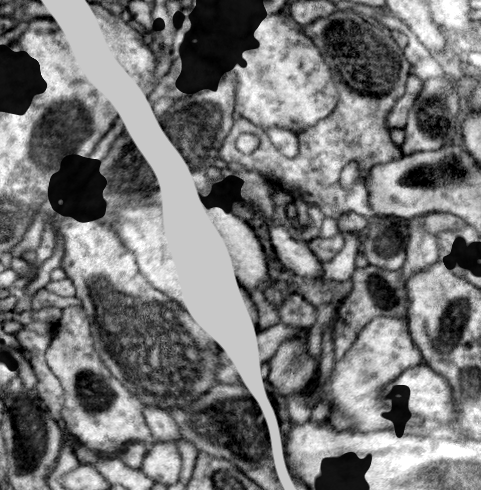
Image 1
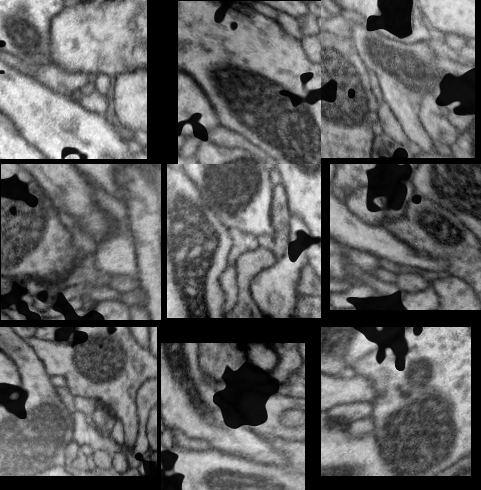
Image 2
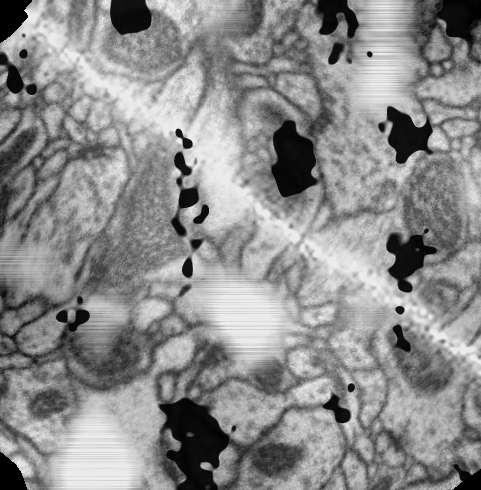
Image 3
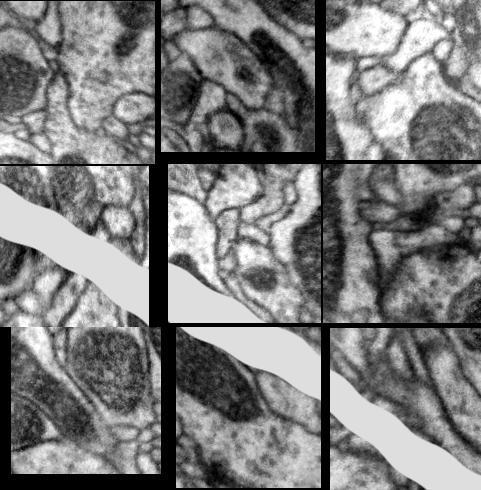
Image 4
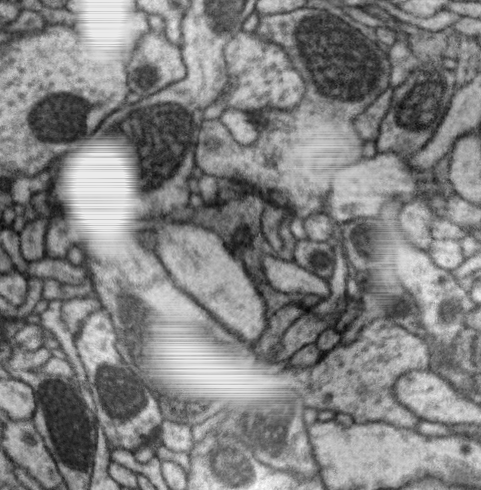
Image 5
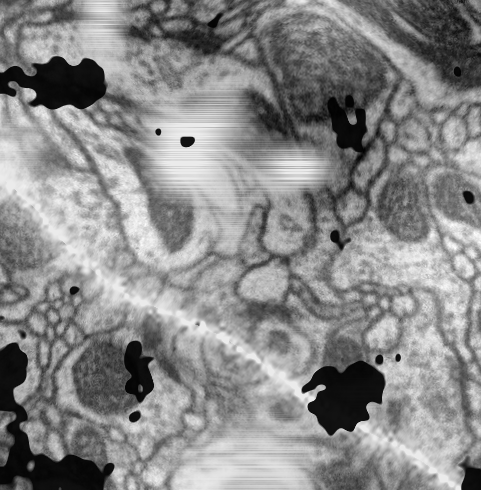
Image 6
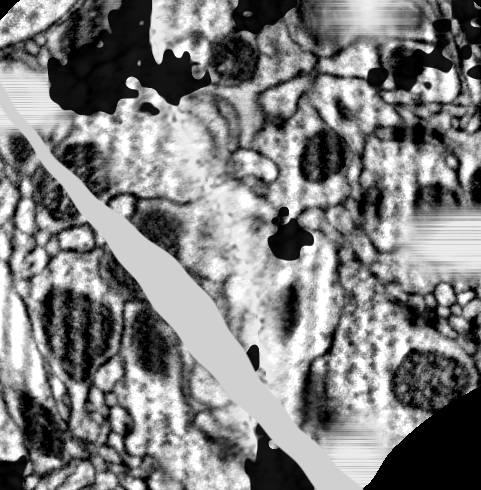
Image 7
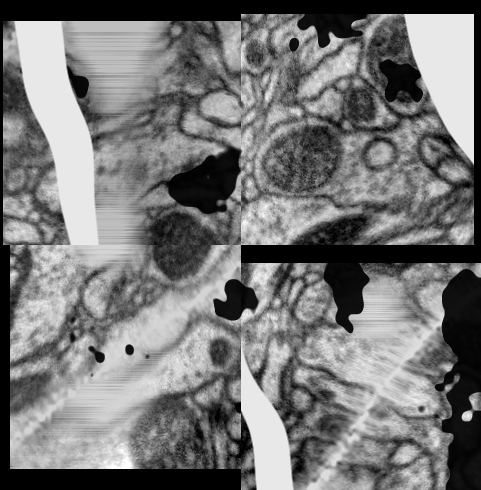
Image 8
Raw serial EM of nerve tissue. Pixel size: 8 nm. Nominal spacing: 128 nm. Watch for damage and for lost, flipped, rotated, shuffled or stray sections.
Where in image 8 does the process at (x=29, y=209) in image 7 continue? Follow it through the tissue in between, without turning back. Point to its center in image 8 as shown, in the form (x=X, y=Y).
(x=331, y=104)

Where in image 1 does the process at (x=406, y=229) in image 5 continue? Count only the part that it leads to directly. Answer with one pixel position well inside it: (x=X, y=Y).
(x=422, y=253)

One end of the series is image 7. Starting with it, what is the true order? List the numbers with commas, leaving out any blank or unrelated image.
7, 6, 4, 2, 8, 3, 1, 5

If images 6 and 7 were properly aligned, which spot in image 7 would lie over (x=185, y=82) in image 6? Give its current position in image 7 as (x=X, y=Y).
(x=152, y=414)

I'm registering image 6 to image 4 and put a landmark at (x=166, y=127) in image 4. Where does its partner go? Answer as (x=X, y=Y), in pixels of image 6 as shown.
(x=338, y=311)

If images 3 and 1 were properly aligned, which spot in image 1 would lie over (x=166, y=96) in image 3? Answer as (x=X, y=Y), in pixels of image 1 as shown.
(x=58, y=234)

